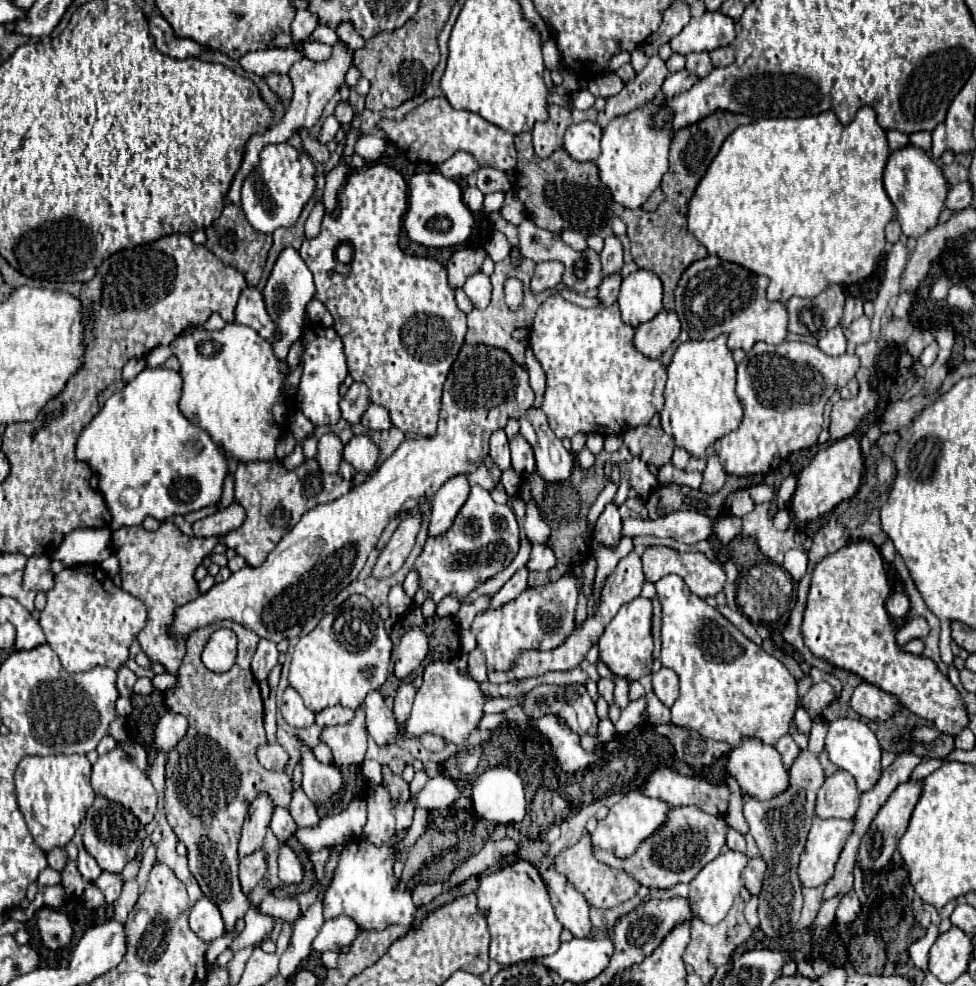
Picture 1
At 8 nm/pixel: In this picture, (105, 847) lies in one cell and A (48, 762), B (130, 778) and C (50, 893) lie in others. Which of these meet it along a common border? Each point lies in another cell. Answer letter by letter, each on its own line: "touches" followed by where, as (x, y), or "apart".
A: touches (90, 806)
B: touches (121, 804)
C: apart

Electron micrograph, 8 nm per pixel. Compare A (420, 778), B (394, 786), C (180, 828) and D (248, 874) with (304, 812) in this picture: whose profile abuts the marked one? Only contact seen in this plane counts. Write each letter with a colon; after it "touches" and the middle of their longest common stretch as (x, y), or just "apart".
A: apart
B: apart
C: touches (291, 797)
D: apart

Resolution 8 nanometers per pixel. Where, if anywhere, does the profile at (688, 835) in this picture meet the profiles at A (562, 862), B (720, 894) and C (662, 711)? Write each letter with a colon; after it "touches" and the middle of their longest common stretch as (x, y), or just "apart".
A: touches (617, 868)
B: touches (703, 867)
C: apart

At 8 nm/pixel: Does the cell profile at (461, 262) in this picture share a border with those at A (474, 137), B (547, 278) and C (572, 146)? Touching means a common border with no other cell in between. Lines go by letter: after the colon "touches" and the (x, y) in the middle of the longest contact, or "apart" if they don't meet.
A: apart
B: apart
C: apart

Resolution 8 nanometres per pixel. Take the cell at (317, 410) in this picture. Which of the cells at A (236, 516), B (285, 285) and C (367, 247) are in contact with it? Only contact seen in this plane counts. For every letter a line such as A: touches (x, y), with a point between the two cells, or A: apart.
A: apart
B: touches (302, 330)
C: touches (342, 348)

